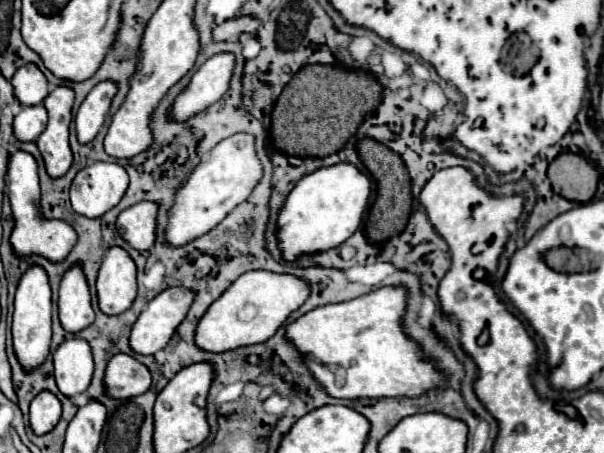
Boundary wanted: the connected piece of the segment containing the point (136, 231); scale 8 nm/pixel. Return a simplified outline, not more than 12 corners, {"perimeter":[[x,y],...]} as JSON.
{"perimeter":[[136,203],[116,219],[138,251],[154,245],[156,203]]}

